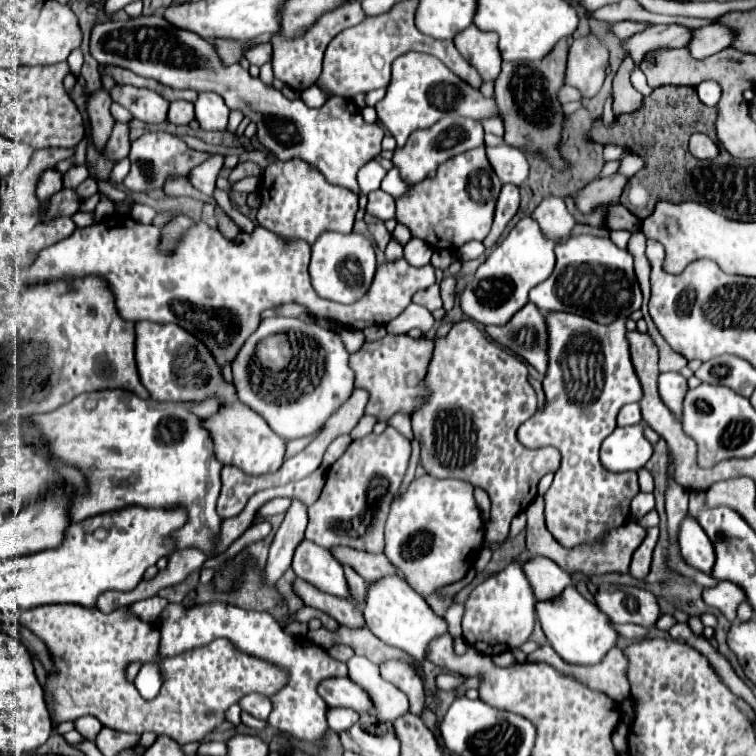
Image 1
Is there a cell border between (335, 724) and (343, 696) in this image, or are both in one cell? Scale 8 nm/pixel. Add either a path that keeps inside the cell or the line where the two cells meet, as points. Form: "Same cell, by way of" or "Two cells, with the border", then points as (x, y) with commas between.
Two cells, with the border (328, 707), (352, 708), (353, 710), (356, 710), (358, 713), (360, 713), (360, 715)

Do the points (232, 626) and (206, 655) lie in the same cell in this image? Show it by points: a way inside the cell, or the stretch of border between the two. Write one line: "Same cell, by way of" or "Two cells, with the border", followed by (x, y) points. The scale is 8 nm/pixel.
Two cells, with the border (162, 661), (179, 654), (184, 654), (193, 648), (206, 646), (216, 639), (228, 638), (239, 650), (275, 663), (288, 673), (287, 685), (270, 698)

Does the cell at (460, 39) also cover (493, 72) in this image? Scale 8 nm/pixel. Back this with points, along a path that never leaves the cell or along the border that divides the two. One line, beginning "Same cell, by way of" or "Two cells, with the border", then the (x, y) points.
Same cell, by way of (478, 57)

